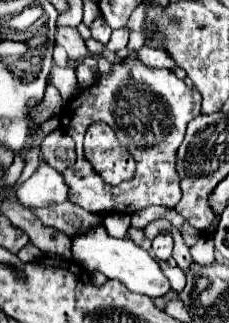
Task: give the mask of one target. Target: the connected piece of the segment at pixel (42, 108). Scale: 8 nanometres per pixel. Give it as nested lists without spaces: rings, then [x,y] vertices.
[[[49,84],[45,92],[45,102],[41,102],[33,109],[31,118],[38,124],[43,124],[50,118],[61,115],[61,108],[63,108],[63,100],[59,96],[59,90],[53,84]]]

